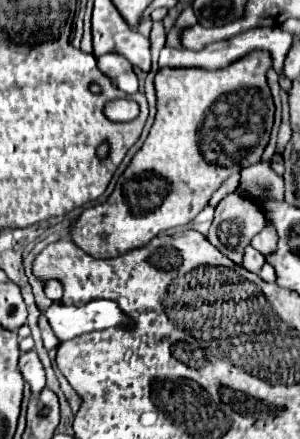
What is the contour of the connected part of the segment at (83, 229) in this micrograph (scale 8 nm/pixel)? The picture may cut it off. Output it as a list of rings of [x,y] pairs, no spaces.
[[[260,50],[246,54],[222,70],[160,68],[154,78],[156,118],[144,146],[118,178],[110,198],[92,210],[84,210],[72,224],[72,240],[94,258],[116,258],[144,246],[162,230],[192,222],[220,184],[240,168],[256,164],[268,144],[274,120],[274,104],[266,84],[268,68],[272,68],[272,56]]]

